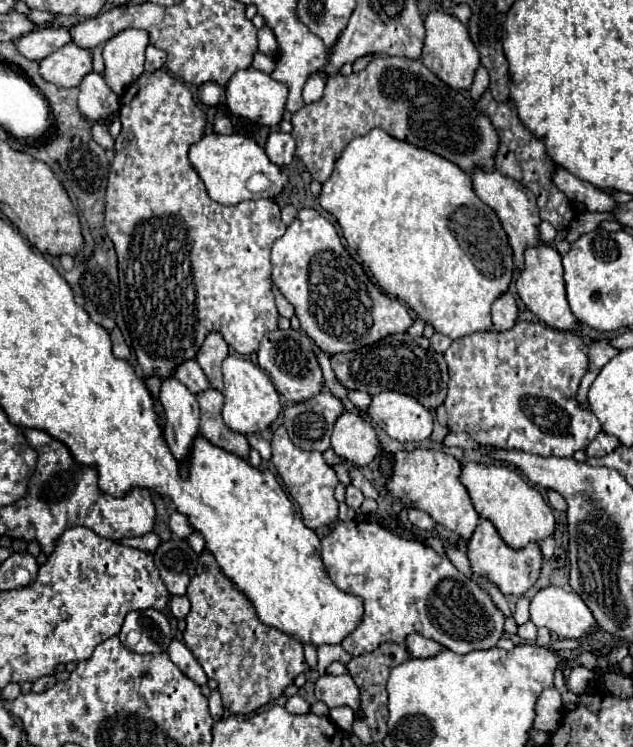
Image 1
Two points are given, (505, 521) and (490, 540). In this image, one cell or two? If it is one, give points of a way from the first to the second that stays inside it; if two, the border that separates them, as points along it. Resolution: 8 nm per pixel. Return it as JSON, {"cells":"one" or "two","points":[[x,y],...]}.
{"cells":"two","points":[[481,519],[491,521],[496,526],[496,531],[500,534],[502,541],[512,549],[524,549],[530,543],[539,543]]}

